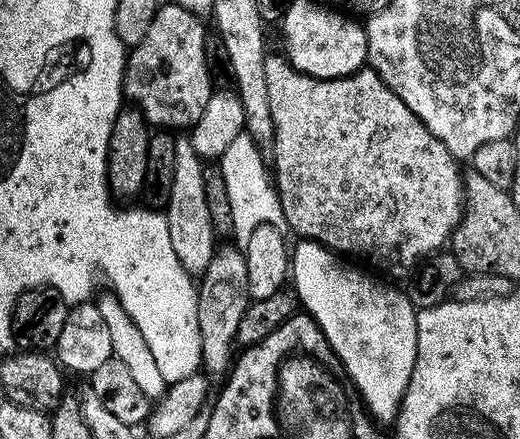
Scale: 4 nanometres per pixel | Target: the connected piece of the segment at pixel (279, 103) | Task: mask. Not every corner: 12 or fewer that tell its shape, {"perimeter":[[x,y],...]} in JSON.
{"perimeter":[[265,57],[289,232],[384,271],[464,177],[376,71]]}

